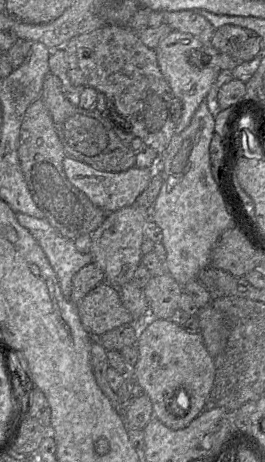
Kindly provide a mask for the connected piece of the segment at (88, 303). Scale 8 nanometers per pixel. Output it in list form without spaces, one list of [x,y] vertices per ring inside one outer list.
[[[103,282],[90,291],[77,305],[77,311],[85,330],[95,338],[125,324],[134,324],[133,317],[123,305],[118,288]]]

